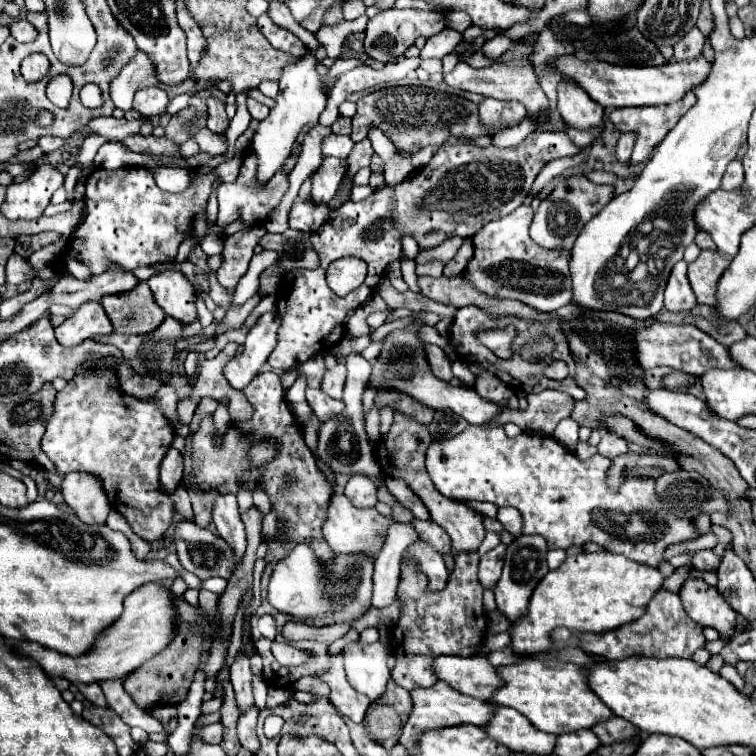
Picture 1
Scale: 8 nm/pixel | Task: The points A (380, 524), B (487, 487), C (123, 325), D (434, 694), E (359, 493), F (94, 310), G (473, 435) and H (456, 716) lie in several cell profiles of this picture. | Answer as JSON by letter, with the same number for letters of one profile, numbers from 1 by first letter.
{"A":1,"B":2,"C":3,"D":4,"E":5,"F":6,"G":2,"H":4}

